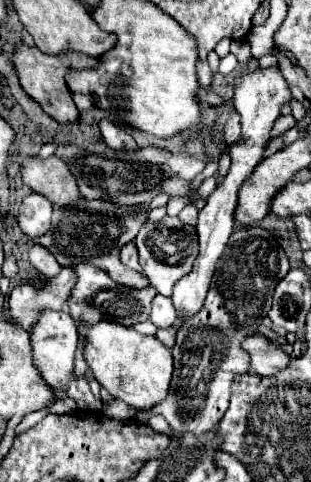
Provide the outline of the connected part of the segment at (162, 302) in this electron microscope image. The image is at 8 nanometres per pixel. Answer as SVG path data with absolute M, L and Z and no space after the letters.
M157 295L153 299L153 311L151 311L151 321L165 329L165 327L173 327L173 323L177 321L177 311L173 307L173 301L171 297L165 297L165 295Z

